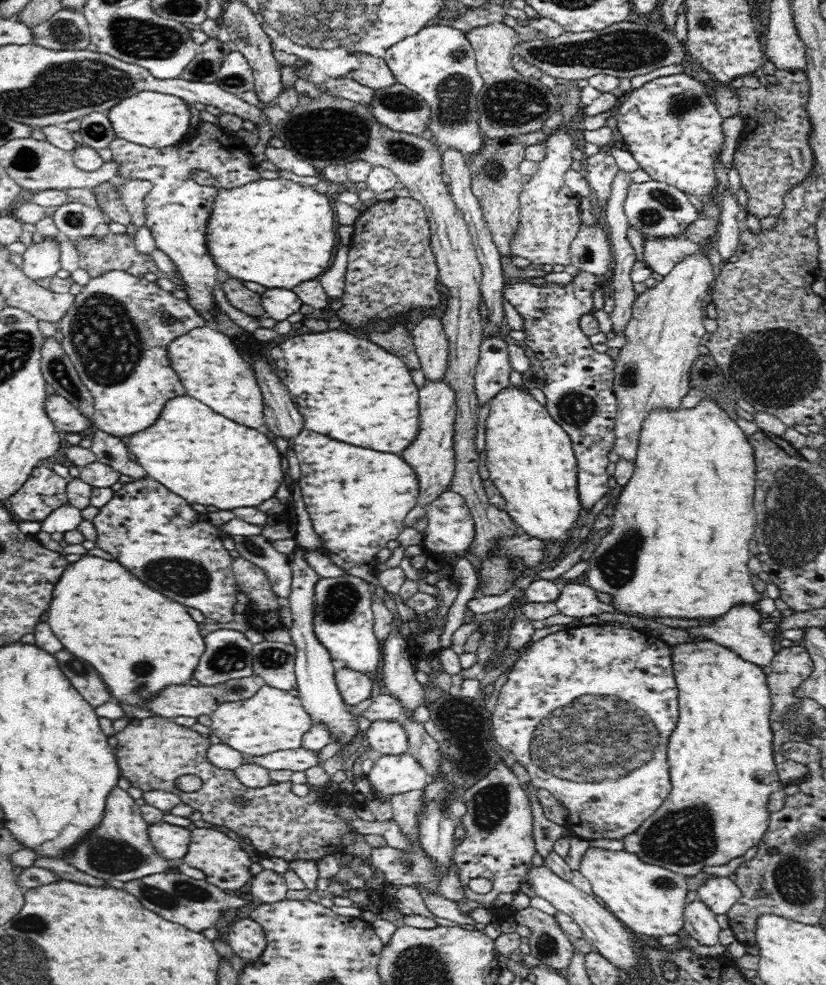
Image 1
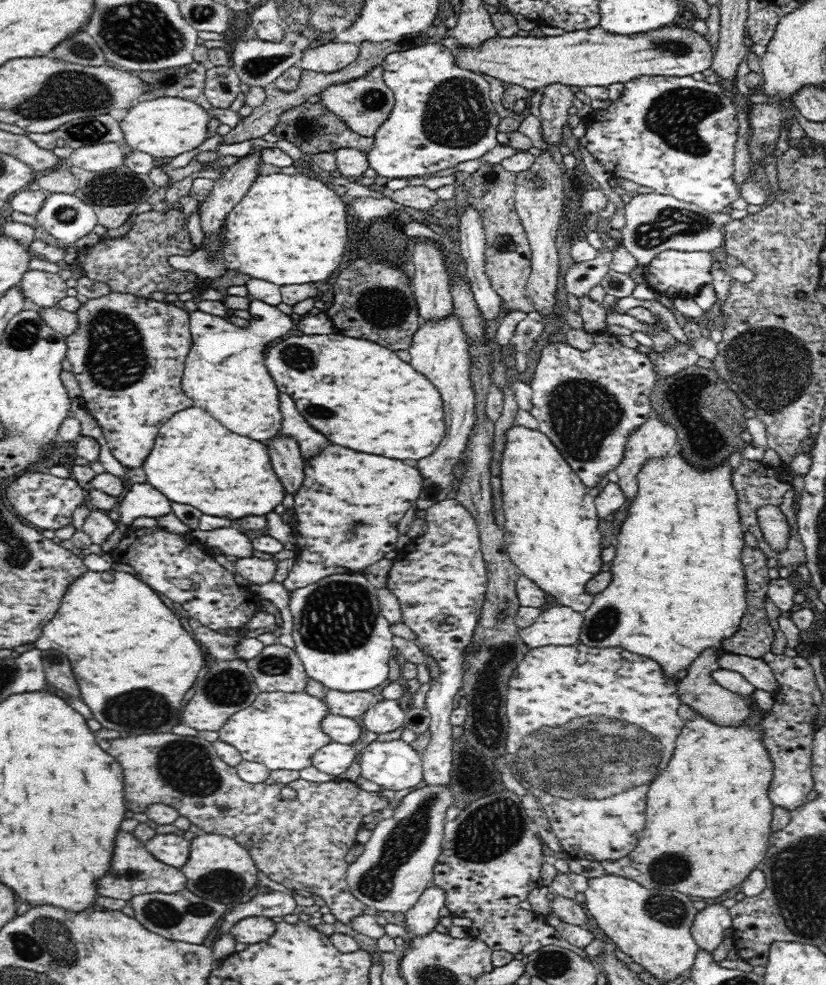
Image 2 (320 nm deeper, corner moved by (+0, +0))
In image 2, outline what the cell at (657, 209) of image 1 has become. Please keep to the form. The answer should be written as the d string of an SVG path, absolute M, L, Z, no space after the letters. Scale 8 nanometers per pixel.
M657 192L651 194L632 195L630 202L624 205L626 223L622 227L621 244L634 256L638 267L646 268L648 264L660 252L664 250L678 250L683 252L713 252L725 241L723 228L726 227L732 218L729 213L715 213L701 209L699 206L678 200L668 195L661 195Z

